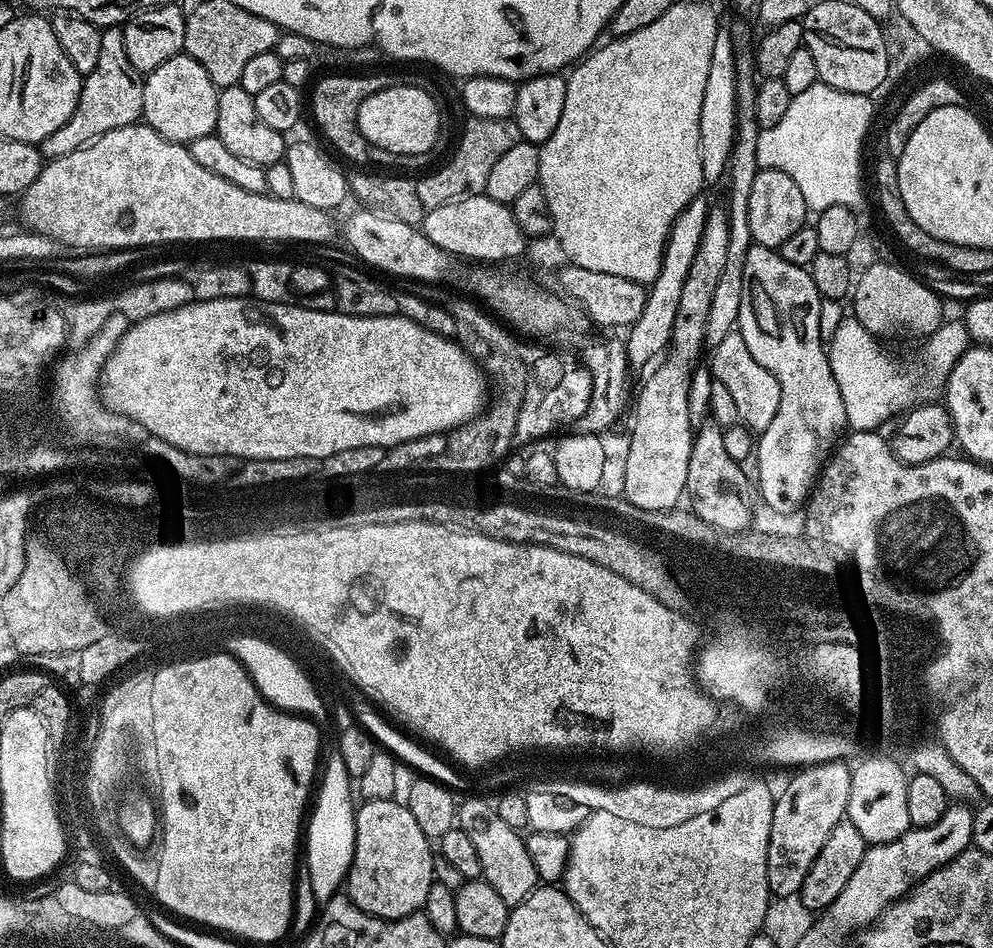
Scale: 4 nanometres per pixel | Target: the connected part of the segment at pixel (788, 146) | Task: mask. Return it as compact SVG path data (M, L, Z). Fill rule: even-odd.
M817 82L802 94L793 96L786 115L769 128L760 128L757 134L757 166L759 169L782 170L794 178L794 186L802 190L802 198L810 206L837 204L860 210L864 204L864 184L860 181L860 147L872 124L872 99L868 94L843 92L829 84Z

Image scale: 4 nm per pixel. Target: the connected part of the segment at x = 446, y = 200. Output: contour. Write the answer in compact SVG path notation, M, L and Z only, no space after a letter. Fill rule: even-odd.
M468 116L465 121L464 133L461 134L460 141L457 142L456 149L452 152L452 157L437 172L416 180L418 198L422 198L422 206L426 210L446 206L462 198L481 195L486 186L486 178L490 178L490 170L498 163L498 158L502 158L506 150L518 146L521 140L516 121L511 118L499 120L498 118Z

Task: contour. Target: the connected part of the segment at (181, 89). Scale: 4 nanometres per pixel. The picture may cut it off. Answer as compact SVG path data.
M181 54L162 62L162 66L144 76L142 120L168 140L187 146L194 138L215 133L219 97L220 93L210 74L202 70L202 66L193 56Z

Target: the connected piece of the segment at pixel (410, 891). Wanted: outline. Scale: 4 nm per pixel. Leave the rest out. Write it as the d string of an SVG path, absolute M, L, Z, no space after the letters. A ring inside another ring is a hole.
M399 799L364 800L355 809L356 837L352 865L346 877L346 895L362 911L383 920L406 918L421 911L426 902L432 875L434 844L422 834L407 803Z

